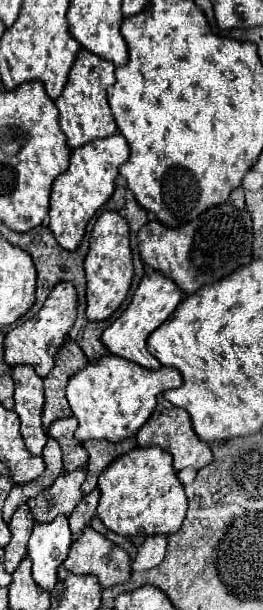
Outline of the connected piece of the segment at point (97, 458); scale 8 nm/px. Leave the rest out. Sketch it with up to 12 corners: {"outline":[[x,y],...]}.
{"outline":[[136,438],[122,442],[84,442],[90,460],[82,492],[96,488],[100,472],[112,460],[136,448]]}

